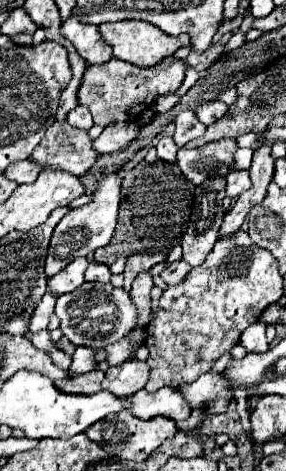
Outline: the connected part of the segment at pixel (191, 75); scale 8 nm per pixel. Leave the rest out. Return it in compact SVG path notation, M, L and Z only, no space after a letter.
M188 68L188 70L186 70L186 78L184 78L182 86L176 90L176 94L178 94L178 96L184 96L184 94L186 94L194 84L196 84L198 78L200 78L200 74L198 74L194 68Z

